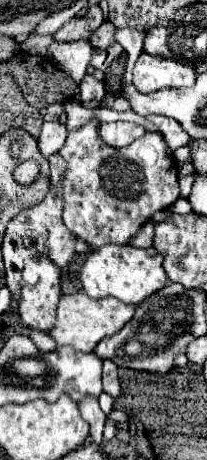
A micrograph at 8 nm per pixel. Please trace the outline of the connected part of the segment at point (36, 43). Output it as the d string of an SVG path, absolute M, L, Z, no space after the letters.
M32 33L32 35L28 35L28 39L20 47L22 47L22 51L26 51L30 55L46 55L48 45L52 41L54 39L50 35L36 35L36 33Z

